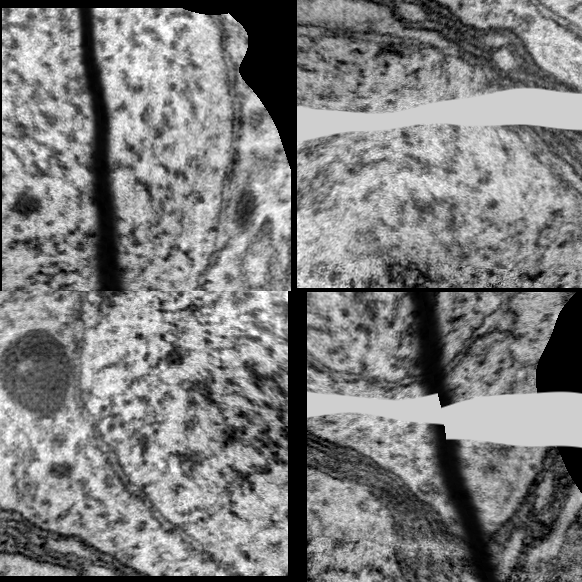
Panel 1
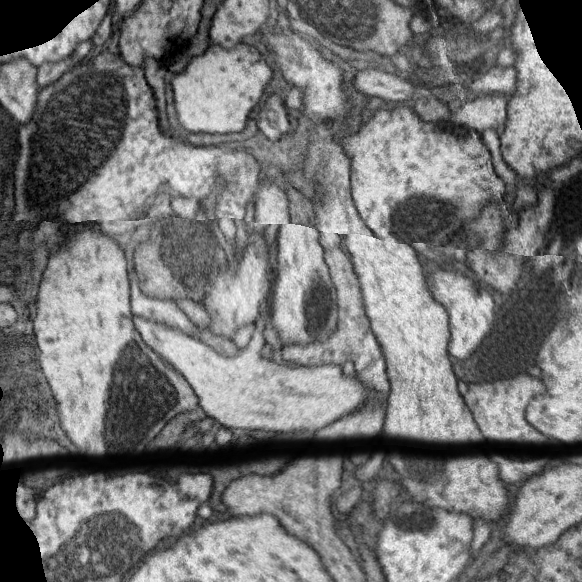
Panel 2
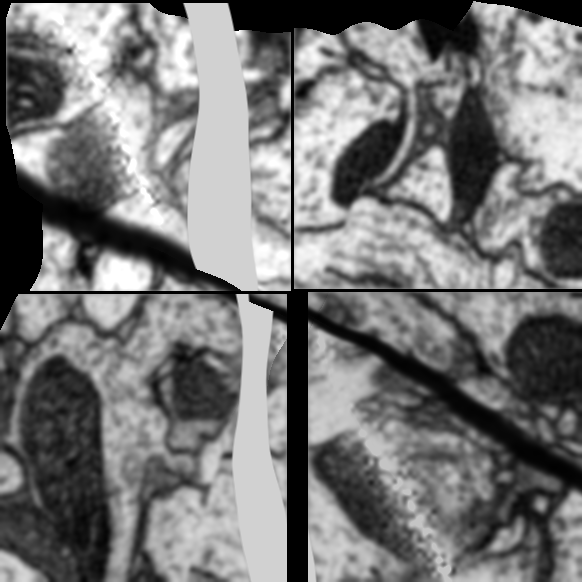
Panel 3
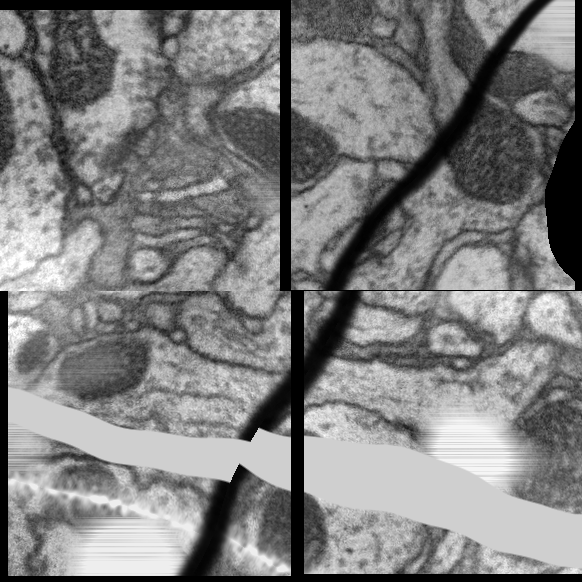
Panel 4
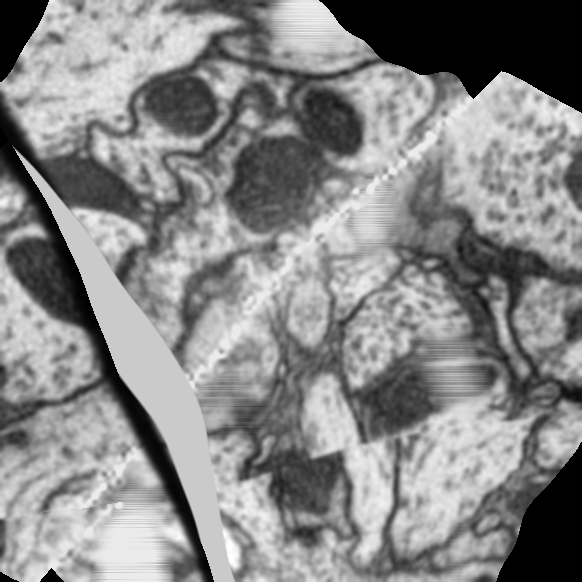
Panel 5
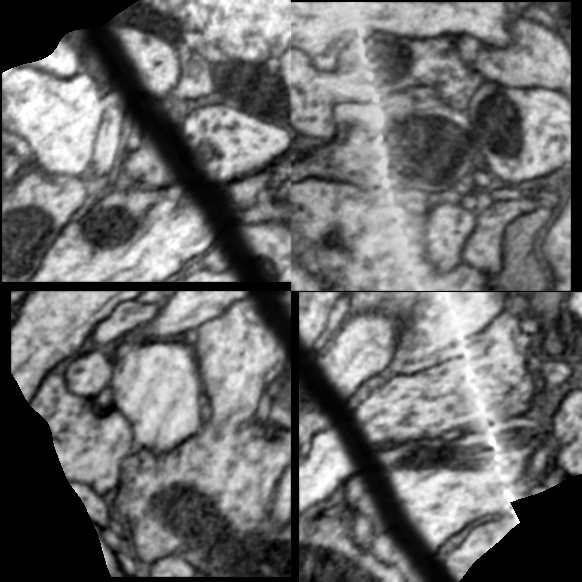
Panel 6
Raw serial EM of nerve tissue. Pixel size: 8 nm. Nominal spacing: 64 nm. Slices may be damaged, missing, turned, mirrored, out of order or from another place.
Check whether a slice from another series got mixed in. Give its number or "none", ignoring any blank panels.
1

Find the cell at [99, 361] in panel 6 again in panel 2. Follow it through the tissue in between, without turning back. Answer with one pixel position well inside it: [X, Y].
[241, 14]

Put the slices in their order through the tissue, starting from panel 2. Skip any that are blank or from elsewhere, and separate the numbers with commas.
2, 4, 3, 5, 6

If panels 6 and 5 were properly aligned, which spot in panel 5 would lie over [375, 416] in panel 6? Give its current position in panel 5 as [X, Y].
[356, 364]

